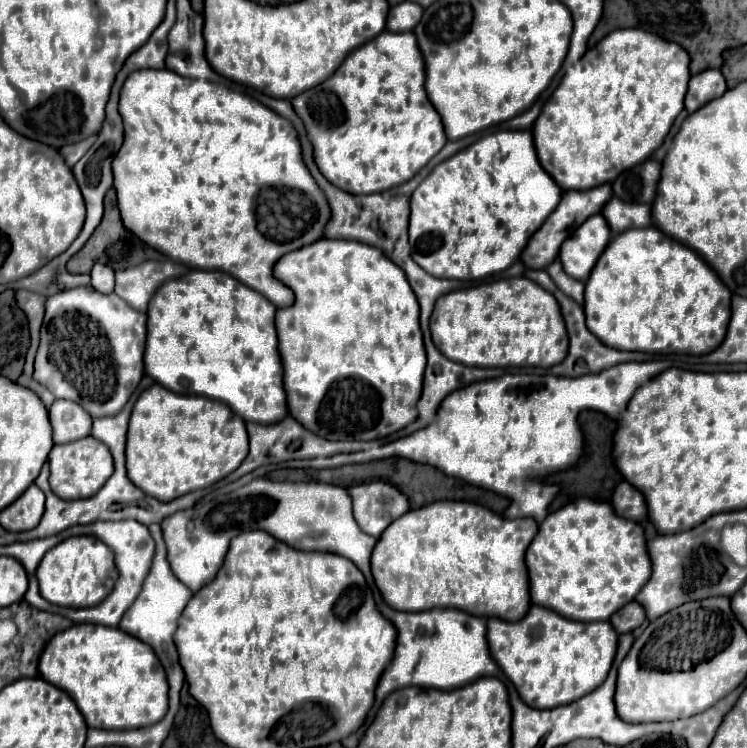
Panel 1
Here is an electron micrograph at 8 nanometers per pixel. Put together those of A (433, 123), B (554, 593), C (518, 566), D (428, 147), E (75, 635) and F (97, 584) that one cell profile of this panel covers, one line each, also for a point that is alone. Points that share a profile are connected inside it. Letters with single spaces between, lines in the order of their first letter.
A D
B
C
E
F

